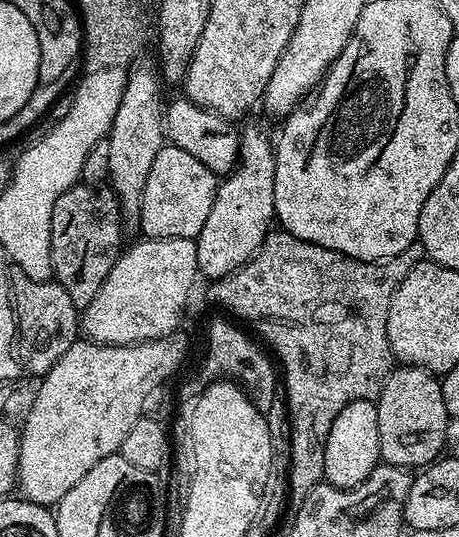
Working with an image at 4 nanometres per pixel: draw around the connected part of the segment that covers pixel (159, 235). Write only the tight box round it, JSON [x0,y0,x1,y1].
[137,144,216,241]

